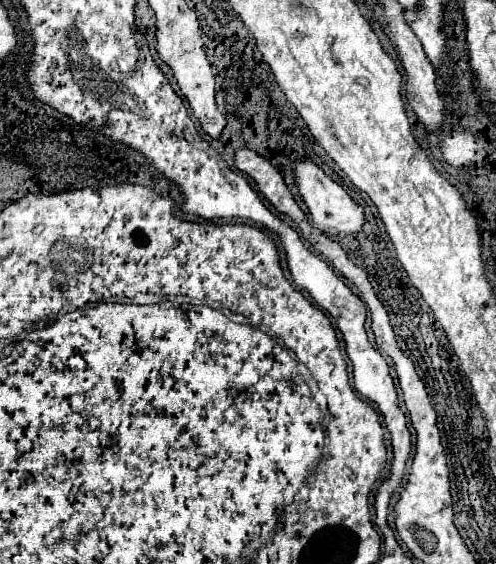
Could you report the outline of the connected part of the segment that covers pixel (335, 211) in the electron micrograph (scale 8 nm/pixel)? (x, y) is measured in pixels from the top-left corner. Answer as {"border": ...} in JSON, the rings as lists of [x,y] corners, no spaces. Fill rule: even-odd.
{"border":[[[300,161],[296,163],[294,173],[296,173],[296,185],[300,189],[300,195],[310,215],[314,217],[314,225],[318,229],[336,229],[342,233],[360,233],[364,229],[366,217],[362,207],[354,203],[354,199],[336,181],[332,181],[318,165],[314,165],[312,161]]]}

